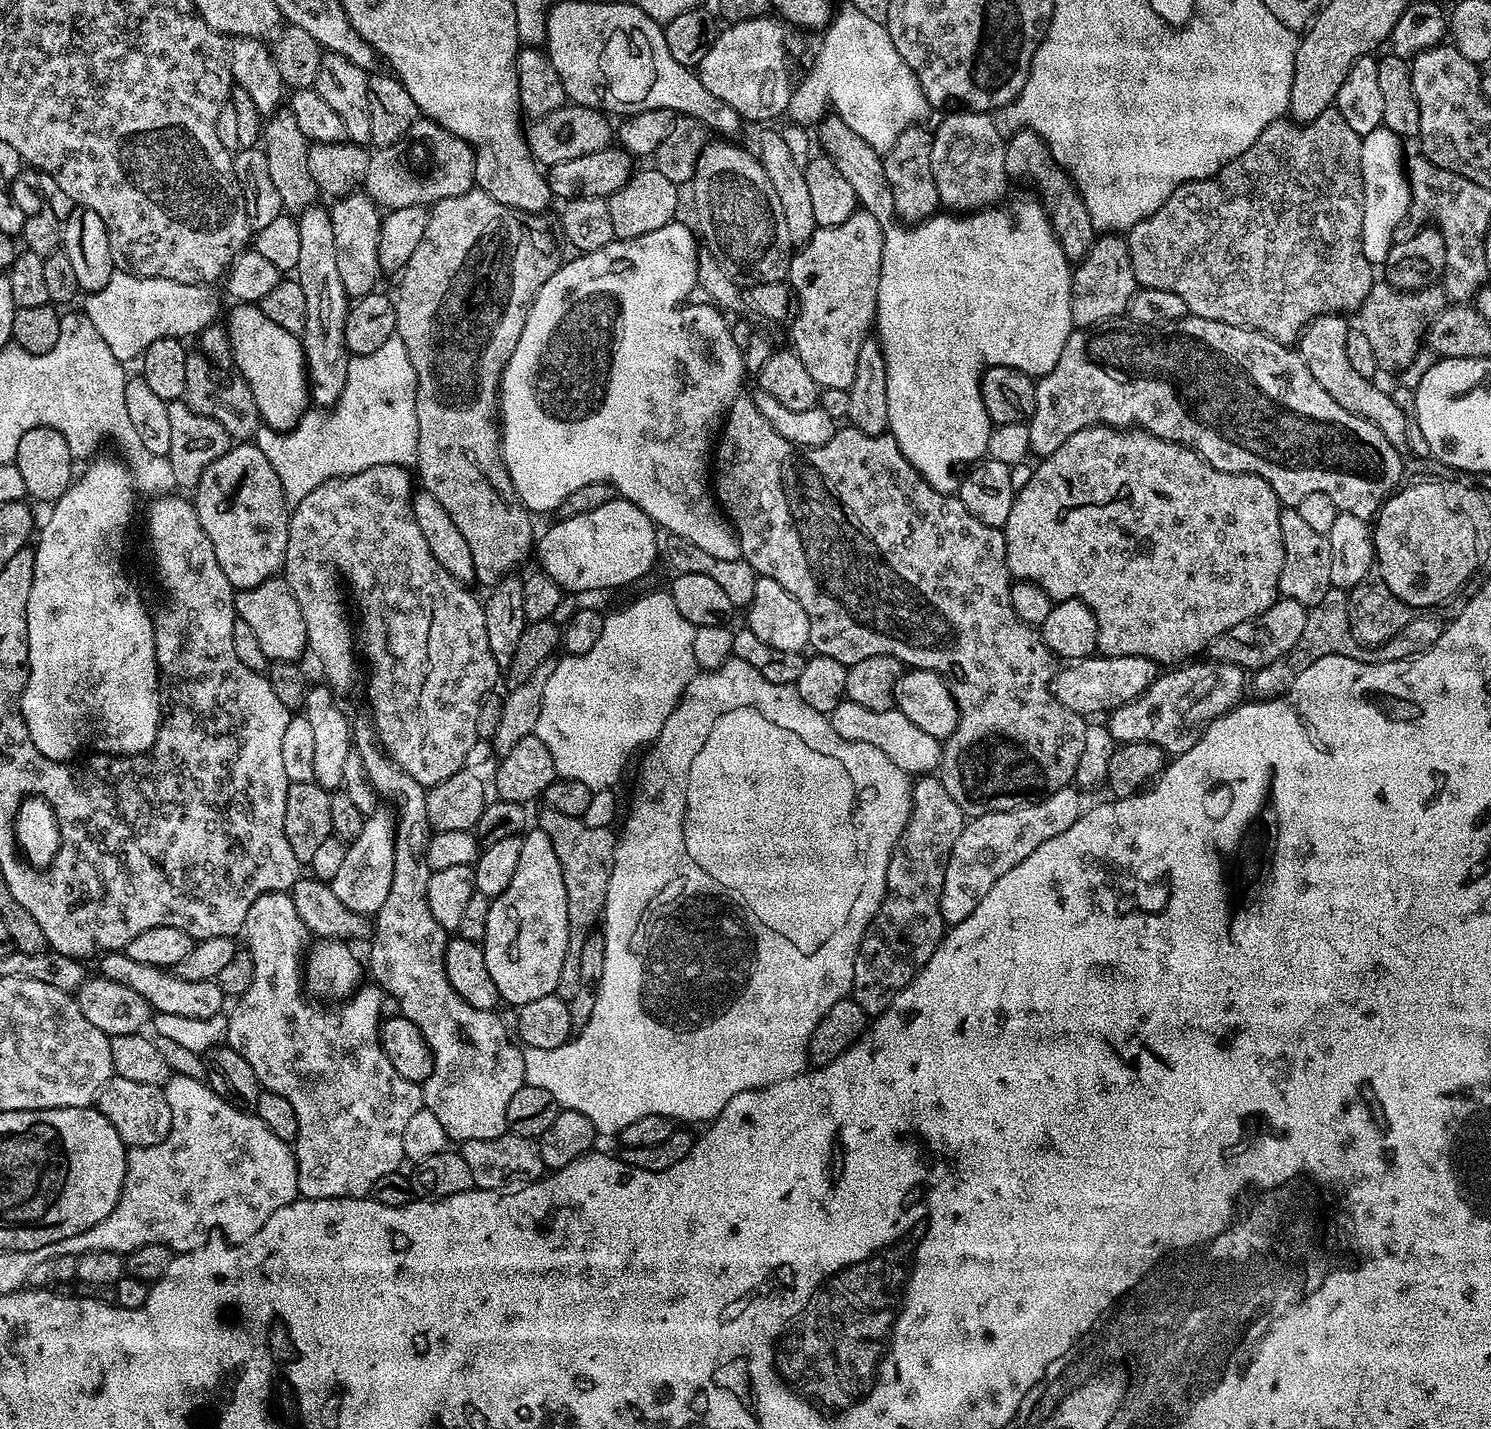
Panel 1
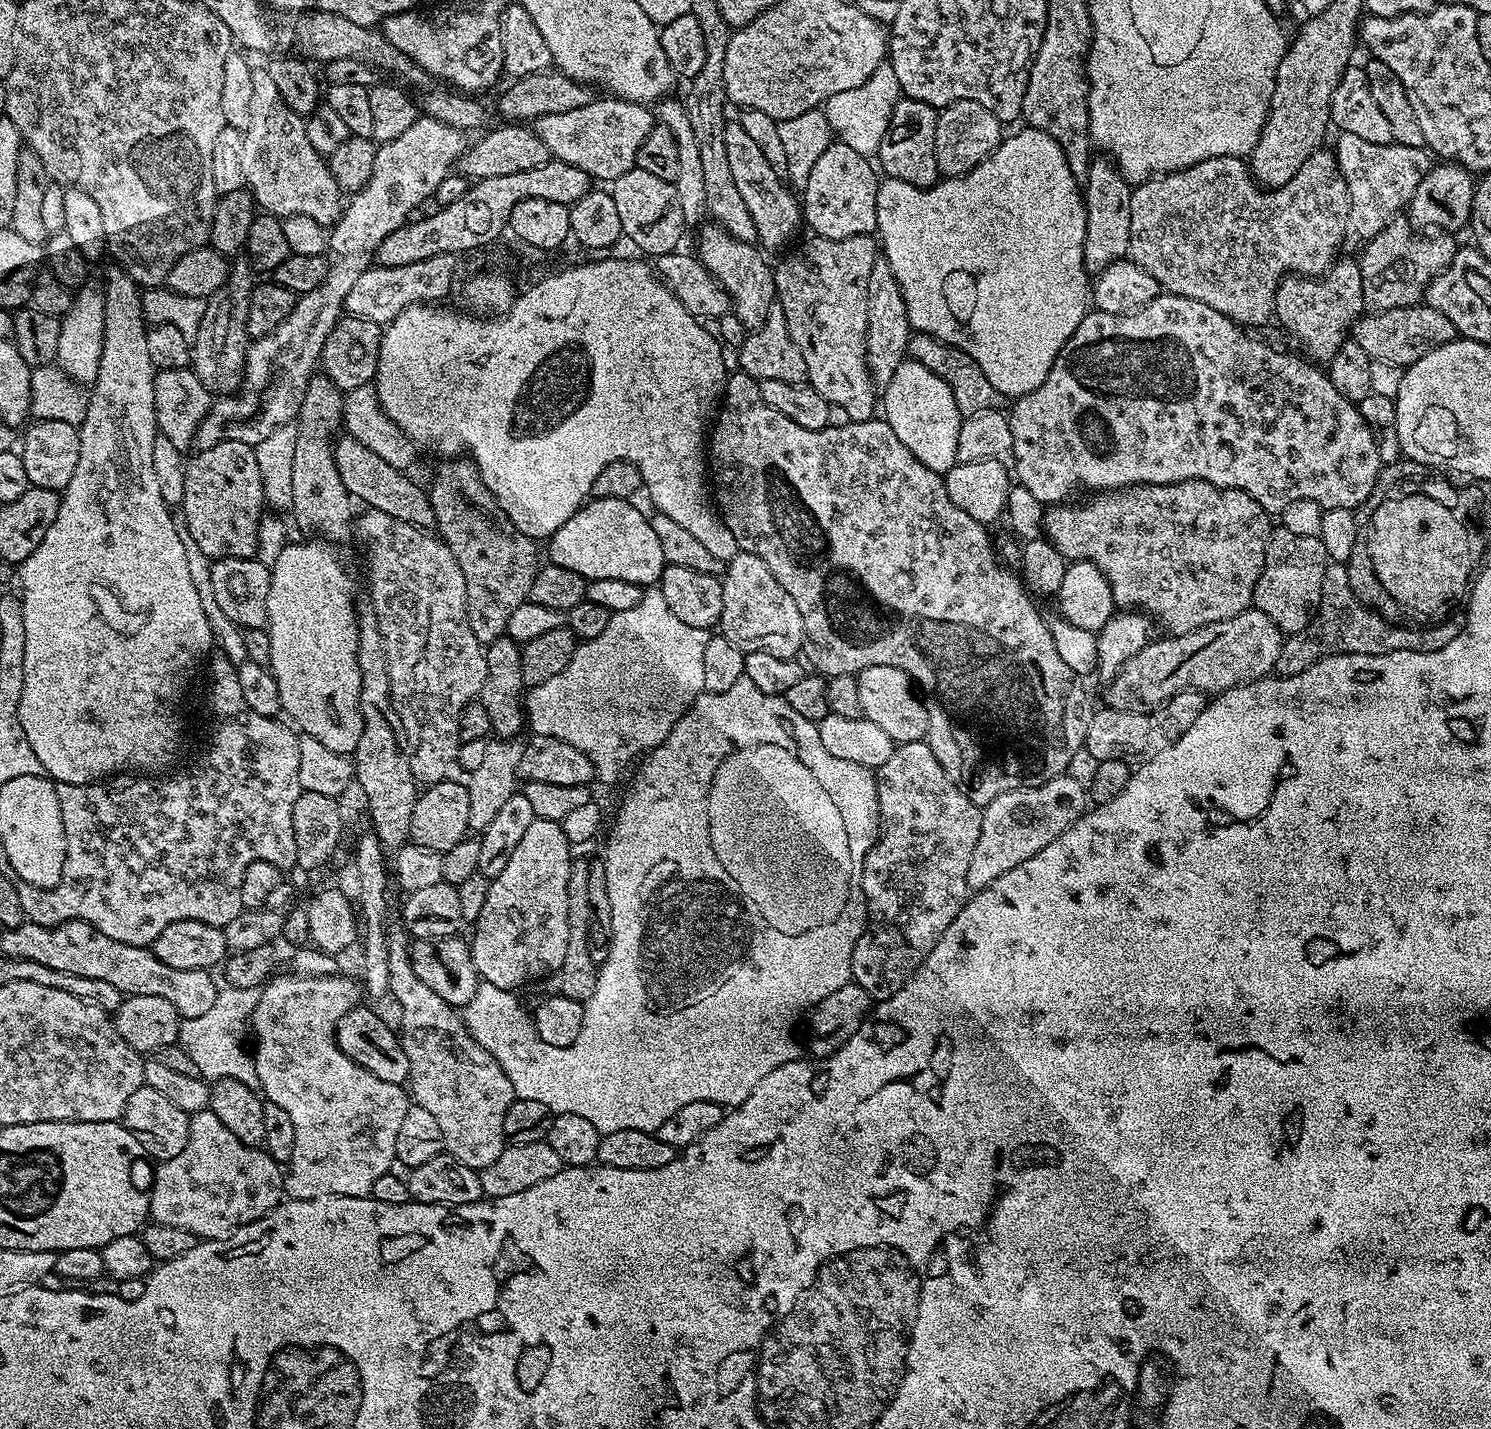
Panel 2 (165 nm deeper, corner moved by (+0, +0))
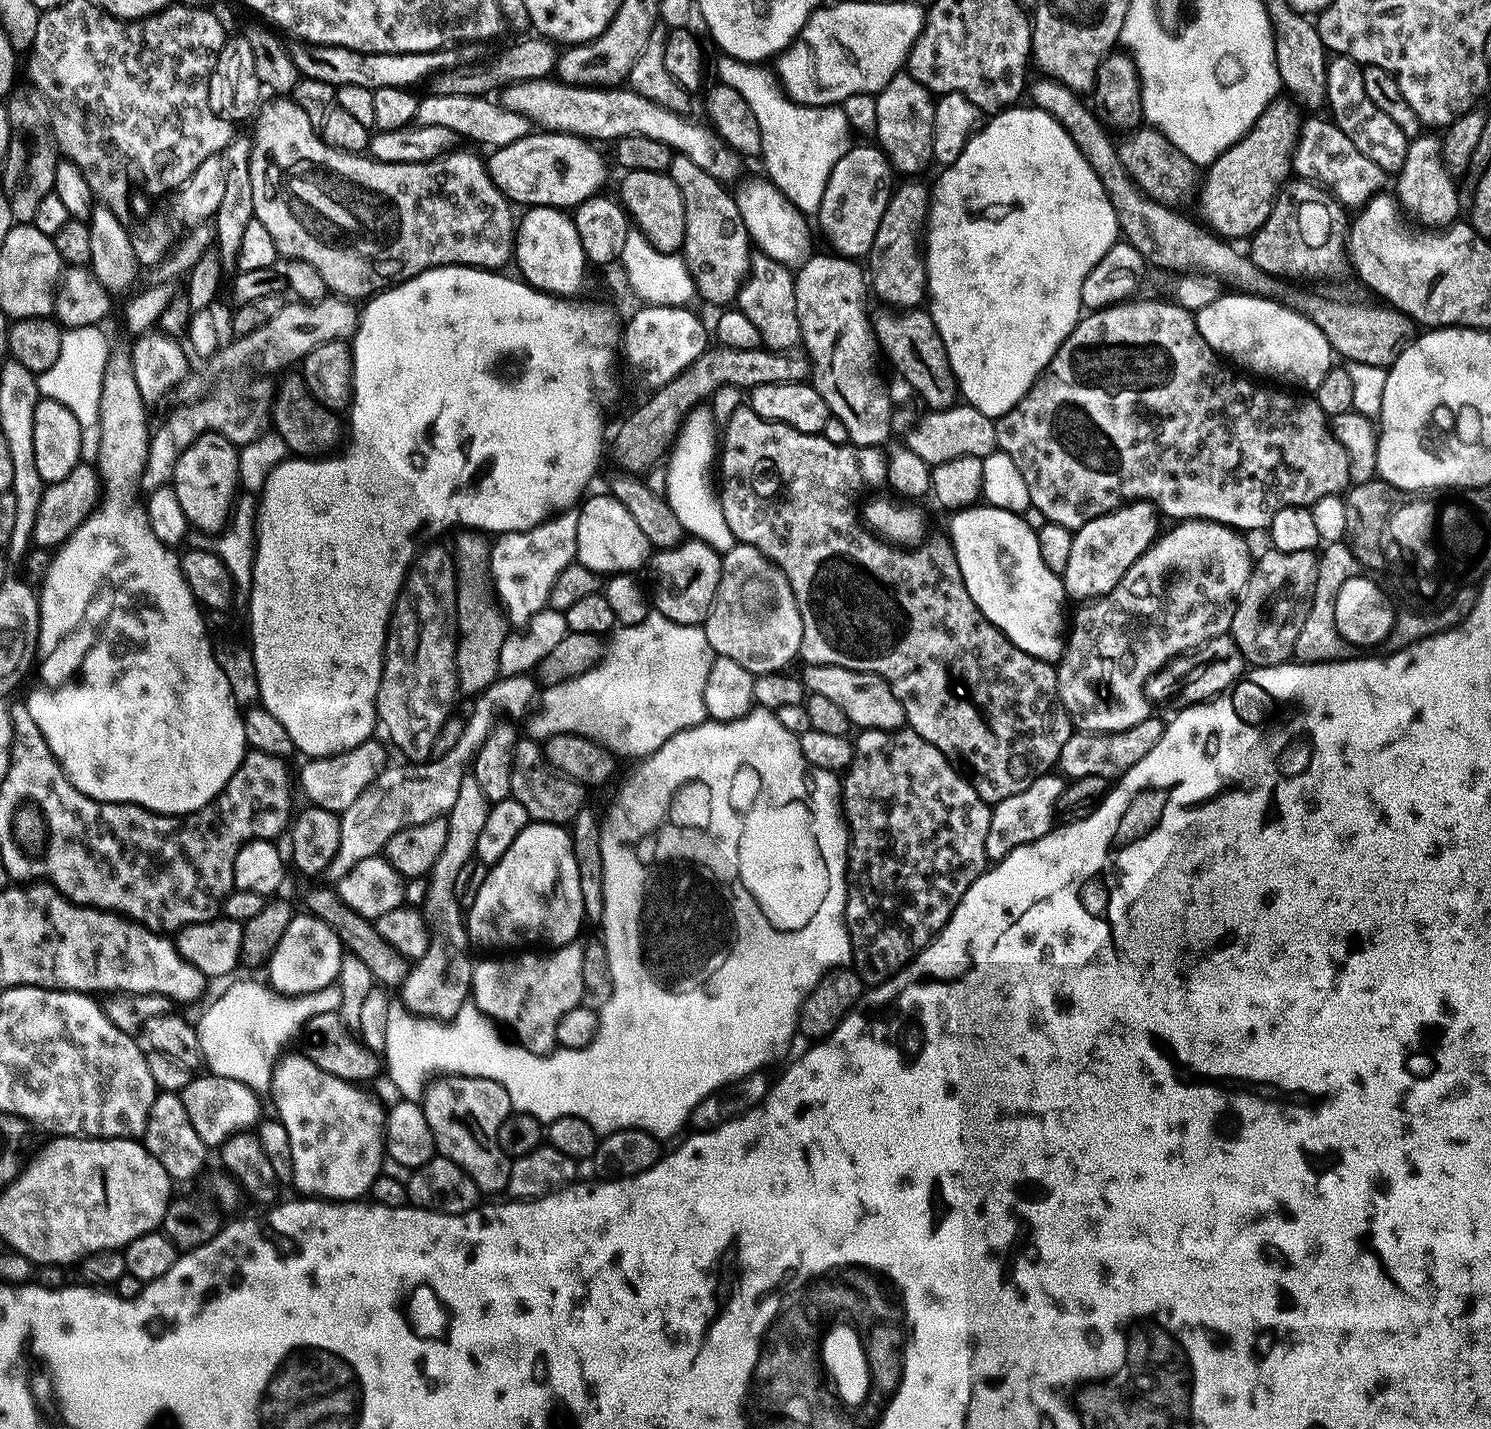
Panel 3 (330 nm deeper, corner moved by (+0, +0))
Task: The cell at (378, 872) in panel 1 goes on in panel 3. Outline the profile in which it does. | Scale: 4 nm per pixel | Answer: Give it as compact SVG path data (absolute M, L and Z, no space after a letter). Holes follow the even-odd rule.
M293 915L290 926L286 926L286 934L282 934L282 942L274 946L274 954L268 959L267 983L277 992L292 997L322 990L323 987L337 983L340 960L345 955L346 949L340 943L338 934L334 934L334 930L326 926L326 922L317 916Z

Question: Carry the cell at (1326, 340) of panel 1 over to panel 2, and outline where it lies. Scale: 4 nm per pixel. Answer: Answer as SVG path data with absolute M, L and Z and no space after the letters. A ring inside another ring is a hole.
M1337 259L1323 276L1286 276L1276 288L1275 319L1304 347L1303 355L1320 366L1338 354L1346 334L1364 311L1362 274L1355 259Z

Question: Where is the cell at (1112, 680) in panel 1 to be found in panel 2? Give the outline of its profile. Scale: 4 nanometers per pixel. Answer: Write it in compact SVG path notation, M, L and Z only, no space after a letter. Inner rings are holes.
M1251 607L1247 612L1238 614L1234 618L1207 624L1181 636L1168 634L1163 638L1165 640L1153 639L1145 648L1138 650L1138 654L1134 654L1134 658L1130 658L1116 671L1116 675L1107 681L1105 688L1108 689L1104 692L1103 701L1107 707L1127 712L1153 712L1165 700L1185 690L1219 694L1225 692L1227 688L1249 684L1251 680L1263 680L1275 669L1286 636L1269 616L1259 612L1256 607Z

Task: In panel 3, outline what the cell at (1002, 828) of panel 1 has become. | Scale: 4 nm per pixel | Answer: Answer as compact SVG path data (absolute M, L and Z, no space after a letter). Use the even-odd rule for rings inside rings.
M1060 774L1040 776L1030 782L1022 794L1010 794L1010 798L1002 798L1002 802L991 805L990 830L986 830L986 854L989 861L1006 858L1010 850L1018 850L1018 846L1026 846L1052 831L1052 819L1057 819L1056 807L1058 798L1062 798L1065 783L1065 777Z

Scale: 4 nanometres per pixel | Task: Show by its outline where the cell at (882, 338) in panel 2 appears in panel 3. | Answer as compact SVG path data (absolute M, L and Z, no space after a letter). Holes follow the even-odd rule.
M904 182L904 185L897 187L895 191L892 193L892 197L890 198L890 202L886 206L886 214L882 214L882 223L878 225L878 234L874 234L874 246L870 246L870 250L868 251L868 255L866 257L866 276L870 281L870 292L873 297L876 296L878 299L884 303L884 306L887 306L892 310L916 310L921 307L925 303L926 293L928 291L928 279L926 278L926 274L924 273L924 261L922 259L922 248L918 243L918 232L916 236L916 232L912 228L916 228L925 221L926 215L928 213L928 202L930 199L930 188L926 183L924 184L916 184L920 182Z

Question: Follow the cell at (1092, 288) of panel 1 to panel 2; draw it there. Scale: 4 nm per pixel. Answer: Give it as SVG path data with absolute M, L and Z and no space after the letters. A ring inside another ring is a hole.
M1107 155L1092 159L1088 167L1088 179L1083 181L1086 218L1086 242L1084 243L1084 268L1090 274L1105 272L1116 260L1128 256L1130 242L1130 198L1133 185L1128 183L1115 163Z

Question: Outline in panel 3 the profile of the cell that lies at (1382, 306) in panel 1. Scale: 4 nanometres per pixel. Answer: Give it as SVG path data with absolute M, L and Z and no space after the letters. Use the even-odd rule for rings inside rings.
M1421 134L1409 139L1406 150L1406 162L1402 162L1402 170L1395 173L1396 192L1395 199L1399 207L1408 211L1409 221L1417 220L1420 226L1428 230L1443 230L1459 221L1460 203L1462 197L1453 175L1444 165L1440 157L1441 137L1436 134Z

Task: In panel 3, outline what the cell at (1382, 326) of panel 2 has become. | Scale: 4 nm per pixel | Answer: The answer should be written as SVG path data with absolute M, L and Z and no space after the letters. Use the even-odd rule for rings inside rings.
M1111 135L1107 140L1104 140L1104 181L1102 182L1102 190L1106 190L1106 198L1110 198L1110 206L1114 206L1114 214L1118 218L1118 226L1120 227L1120 236L1123 237L1127 244L1134 246L1134 250L1138 250L1138 254L1142 254L1144 261L1151 267L1153 264L1156 268L1165 268L1168 272L1176 272L1175 274L1210 276L1233 293L1265 296L1267 300L1283 301L1289 308L1295 308L1297 312L1301 312L1303 316L1310 318L1310 322L1314 322L1314 326L1318 326L1318 330L1322 330L1322 334L1326 334L1326 342L1330 342L1333 353L1337 357L1345 356L1346 361L1353 364L1365 363L1367 366L1389 369L1398 358L1398 354L1402 354L1402 350L1406 350L1406 346L1410 346L1418 335L1416 321L1410 319L1405 312L1400 312L1383 302L1351 304L1348 300L1331 300L1328 296L1315 296L1312 292L1299 292L1296 288L1283 288L1280 285L1283 283L1277 277L1262 271L1253 262L1251 255L1244 253L1243 256L1232 245L1235 243L1217 236L1203 223L1200 223L1201 225L1195 224L1190 217L1183 216L1180 213L1183 211L1166 204L1159 204L1159 202L1151 200L1147 194L1141 192L1140 187L1128 177L1128 171L1122 166L1122 158Z

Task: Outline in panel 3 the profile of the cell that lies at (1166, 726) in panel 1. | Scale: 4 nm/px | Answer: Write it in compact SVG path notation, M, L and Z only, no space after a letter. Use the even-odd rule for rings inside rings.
M1149 714L1138 726L1130 726L1130 730L1121 732L1081 732L1073 731L1071 738L1062 746L1062 754L1058 765L1059 771L1065 777L1077 780L1087 776L1097 776L1111 781L1113 778L1123 776L1130 766L1142 762L1150 750L1158 743L1158 738L1162 738L1165 721L1159 720L1156 714Z

